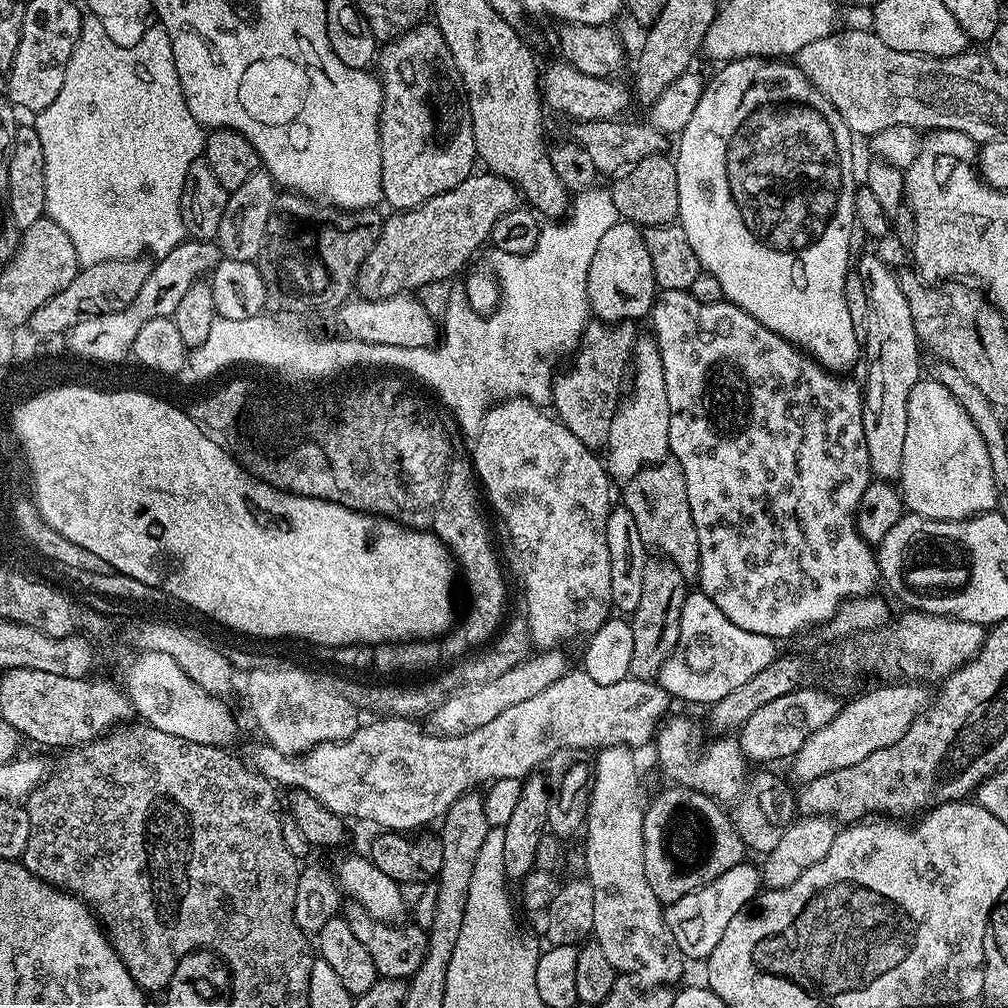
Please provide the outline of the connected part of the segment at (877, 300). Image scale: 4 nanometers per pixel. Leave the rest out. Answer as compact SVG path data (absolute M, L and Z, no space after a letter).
M868 252L860 261L855 261L854 270L866 286L866 330L862 333L862 360L868 363L868 373L862 379L864 409L862 410L862 434L866 438L868 471L877 480L899 481L902 470L902 449L906 442L906 402L910 390L922 379L920 352L922 345L914 330L914 318L910 318L910 304L902 294L900 277L880 256Z

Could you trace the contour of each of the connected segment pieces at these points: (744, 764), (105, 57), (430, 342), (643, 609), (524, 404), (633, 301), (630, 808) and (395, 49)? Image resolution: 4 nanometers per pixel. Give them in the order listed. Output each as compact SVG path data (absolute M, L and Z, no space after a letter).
M669 715L667 719L659 725L658 731L654 736L654 745L656 744L656 756L660 759L660 768L669 776L672 782L677 785L684 785L700 791L704 795L712 797L717 802L735 801L741 790L745 787L746 777L750 772L750 764L746 759L743 750L740 748L739 739L730 737L728 734L720 734L717 740L712 740L704 749L699 752L696 749L696 728L684 716Z
M85 19L58 98L34 120L46 162L44 211L66 230L70 242L74 242L76 257L84 266L107 260L131 260L139 257L143 248L163 254L186 239L180 213L182 186L190 162L201 159L206 132L190 114L190 106L186 106L168 31L162 26L155 27L146 29L137 44L123 48L108 37L105 21Z
M396 293L381 300L359 299L347 301L338 310L340 322L349 337L372 343L406 347L433 347L438 340L438 326L430 318L427 308L411 293Z
M649 559L644 565L638 606L635 607L628 620L634 639L629 672L633 679L651 679L659 673L660 665L675 645L677 632L680 629L679 613L675 610L676 592L680 584L684 582L684 577L668 560L655 559Z
M504 398L501 399L499 402L493 403L482 418L480 429L476 432L476 435L474 437L474 443L476 443L476 445L471 445L470 459L472 461L473 469L476 473L479 487L482 489L483 495L486 497L487 507L489 509L491 509L490 507L492 507L493 510L496 511L497 518L500 519L500 528L502 531L504 531L505 542L508 543L508 562L506 558L507 567L512 567L513 570L516 571L518 575L520 575L520 584L522 587L524 587L524 607L522 607L522 612L524 616L526 616L528 619L529 634L531 636L531 639L536 642L538 642L538 640L545 640L545 642L548 643L545 645L552 646L555 645L552 644L555 642L555 640L570 640L574 636L582 635L581 637L583 637L585 634L591 634L595 632L598 626L602 626L605 620L609 619L610 605L612 602L612 591L610 590L610 556L608 554L608 551L606 550L606 536L604 534L604 527L606 526L606 522L608 521L608 513L610 511L610 503L608 504L608 484L610 485L610 477L606 471L605 461L601 459L601 457L599 460L599 458L596 457L599 455L597 455L597 453L593 451L593 449L586 447L586 445L582 443L582 441L580 441L578 438L574 438L574 434L570 434L570 430L566 430L566 426L563 424L563 422L557 420L555 415L548 413L547 416L547 414L544 412L547 411L545 411L545 409L541 407L541 405L534 404L532 403L532 401L525 400L523 398Z
M621 222L602 234L602 242L598 242L598 250L594 250L594 258L590 262L586 290L588 307L595 319L610 324L640 322L643 316L645 319L651 313L658 289L641 225Z
M609 744L607 747L599 749L595 753L596 756L596 768L594 764L594 779L590 784L590 791L588 793L588 803L586 805L586 827L584 832L584 868L588 871L588 877L586 877L586 883L589 886L591 892L591 898L593 900L593 926L591 935L594 937L594 943L598 946L602 946L602 954L606 954L607 961L610 962L613 973L622 975L624 978L631 978L637 985L644 988L658 988L661 986L675 985L675 980L680 976L680 960L682 961L682 953L680 947L674 942L674 936L670 934L670 930L664 925L664 916L662 913L661 901L656 899L654 890L647 884L646 878L642 874L641 865L641 847L642 838L646 831L646 815L640 809L640 794L638 792L638 780L636 778L636 760L632 757L633 749L623 744Z
M432 22L415 24L409 32L404 32L394 40L389 40L379 49L378 79L382 86L382 110L380 111L380 153L382 154L382 186L380 193L383 203L389 204L389 209L408 212L411 208L418 208L422 202L442 194L446 190L456 188L466 177L473 175L478 164L476 143L474 142L474 130L472 129L472 115L468 109L468 98L464 94L464 80L460 77L460 70L454 60L454 54L450 52L450 46L446 46L446 38L442 36L442 30Z

